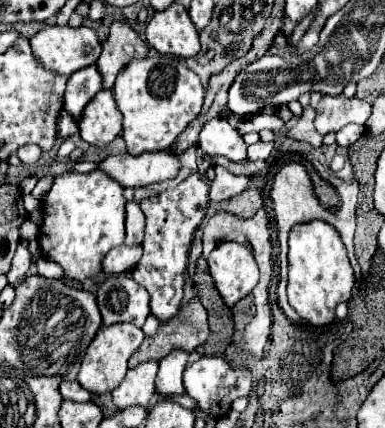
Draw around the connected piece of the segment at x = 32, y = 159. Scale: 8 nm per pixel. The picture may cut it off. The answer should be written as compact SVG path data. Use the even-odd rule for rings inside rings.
M27 144L20 147L18 150L18 156L20 156L20 160L24 164L28 164L28 166L32 166L32 164L36 164L41 156L41 149L39 146L35 144Z

